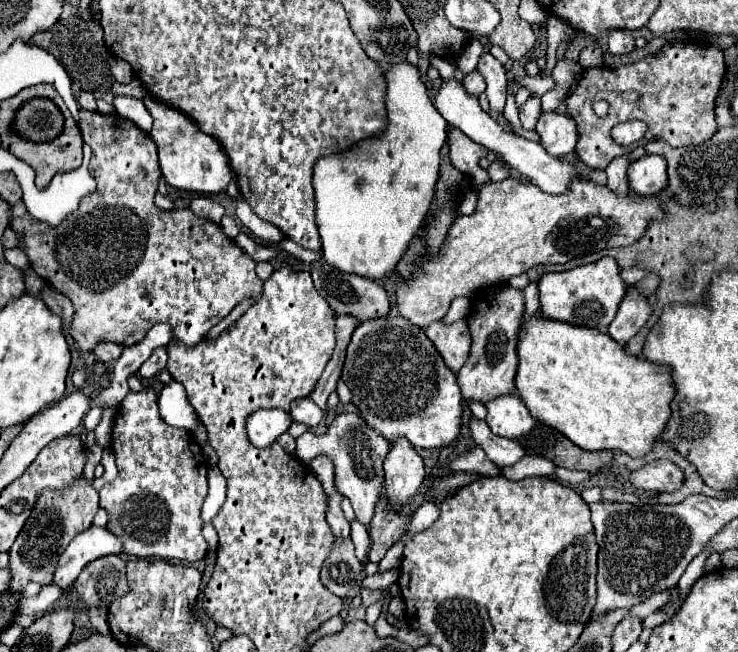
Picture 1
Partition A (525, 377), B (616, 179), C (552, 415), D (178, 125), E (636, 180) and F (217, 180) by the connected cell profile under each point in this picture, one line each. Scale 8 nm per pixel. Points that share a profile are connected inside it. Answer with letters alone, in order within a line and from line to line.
A C
B
D F
E

